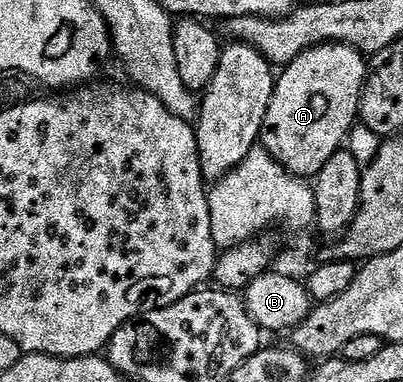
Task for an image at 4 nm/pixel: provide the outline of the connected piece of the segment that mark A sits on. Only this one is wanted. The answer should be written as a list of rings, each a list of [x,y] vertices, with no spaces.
[[[322,43],[304,51],[286,63],[276,76],[273,96],[261,126],[260,146],[292,175],[316,177],[325,162],[342,150],[345,134],[354,130],[366,78],[367,59],[356,47]]]

